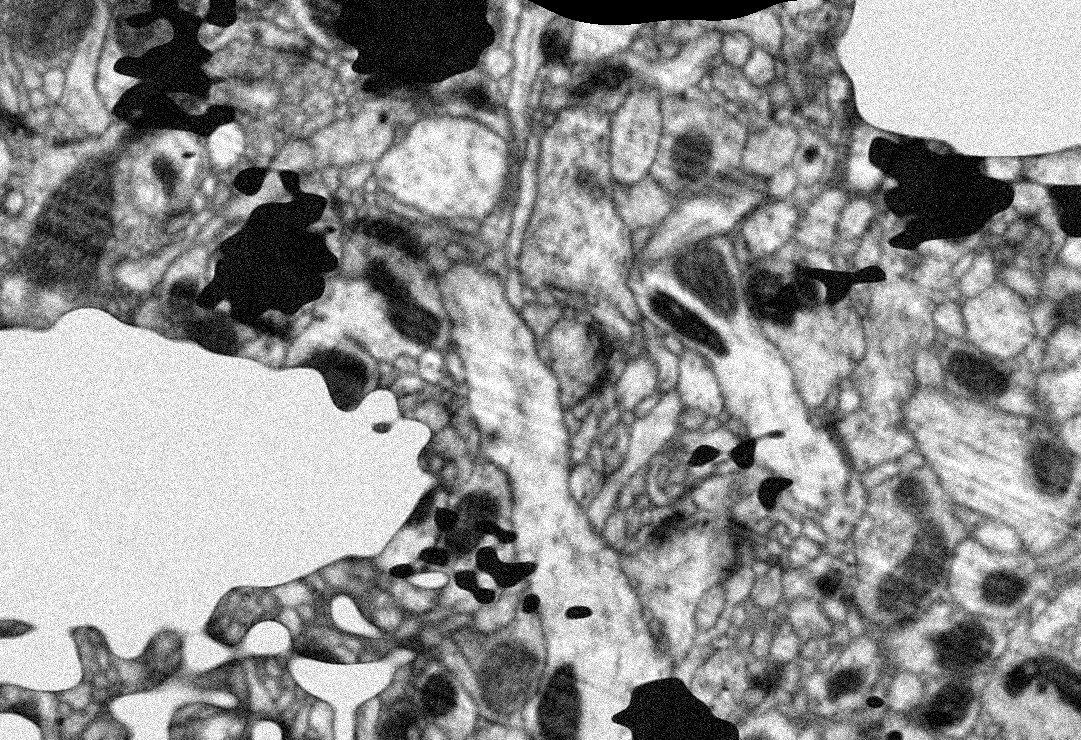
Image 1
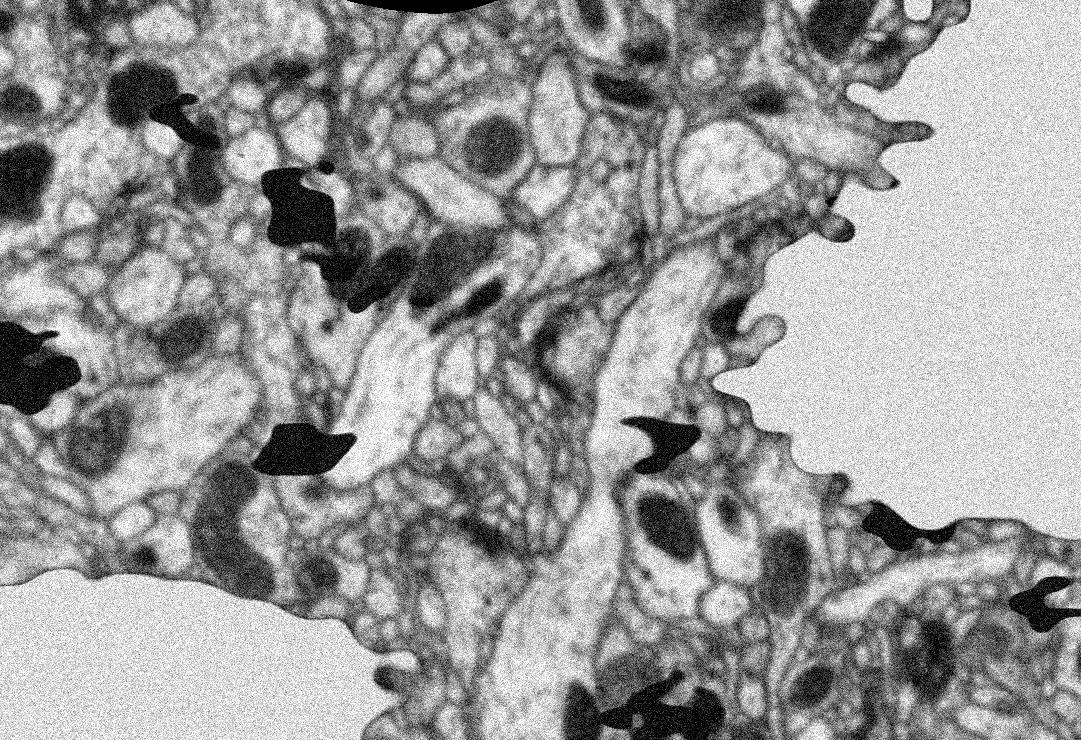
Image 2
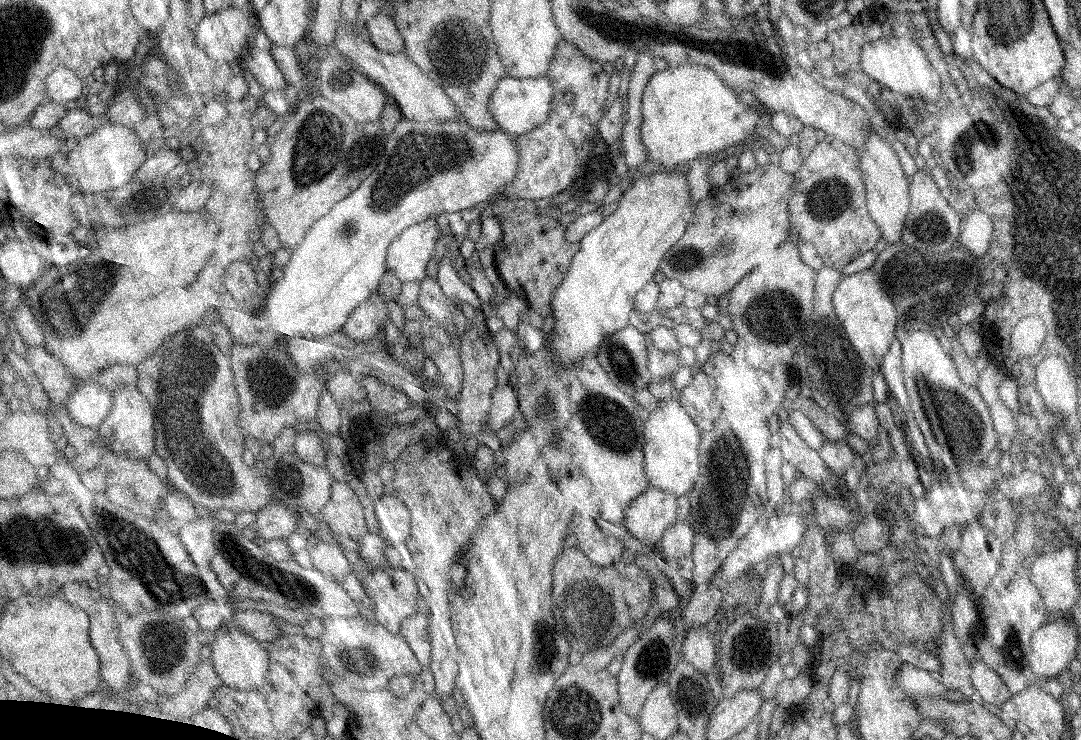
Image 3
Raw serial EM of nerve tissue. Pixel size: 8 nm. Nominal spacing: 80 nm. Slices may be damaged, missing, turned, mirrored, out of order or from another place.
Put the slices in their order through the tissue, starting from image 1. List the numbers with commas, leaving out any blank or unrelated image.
1, 2, 3

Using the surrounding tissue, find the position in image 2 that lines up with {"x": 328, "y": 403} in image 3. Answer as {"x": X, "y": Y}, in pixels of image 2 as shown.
{"x": 373, "y": 505}

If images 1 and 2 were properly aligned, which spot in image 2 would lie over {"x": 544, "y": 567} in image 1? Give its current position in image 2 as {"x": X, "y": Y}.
{"x": 598, "y": 578}

